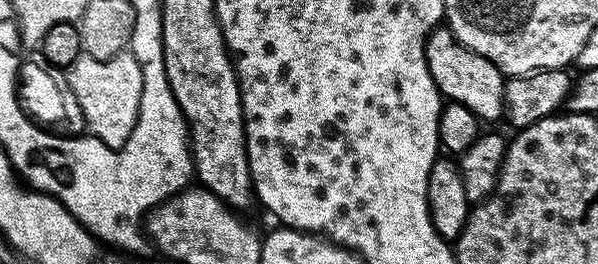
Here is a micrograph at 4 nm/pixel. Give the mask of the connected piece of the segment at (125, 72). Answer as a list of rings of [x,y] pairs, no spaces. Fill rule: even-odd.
[[[123,50],[107,61],[82,53],[65,75],[66,88],[78,99],[88,134],[103,141],[105,147],[120,150],[134,131],[138,121],[139,101],[142,100],[142,67],[132,50]]]

